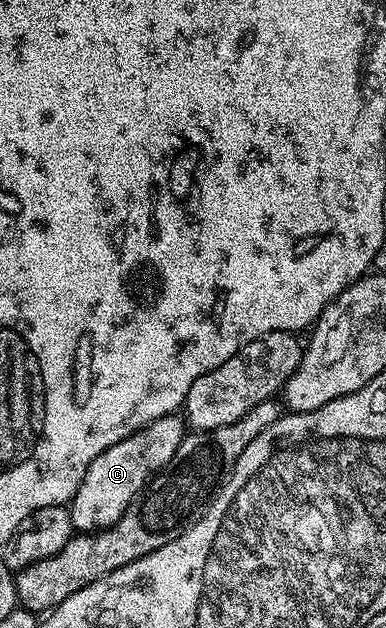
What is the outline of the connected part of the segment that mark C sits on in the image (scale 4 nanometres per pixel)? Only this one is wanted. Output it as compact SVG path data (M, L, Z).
M171 414L156 418L148 426L136 430L136 434L116 442L116 446L108 446L108 450L88 466L88 474L84 474L80 490L76 490L70 499L68 507L75 533L102 532L120 522L124 510L128 510L146 483L165 468L187 434L183 417Z

